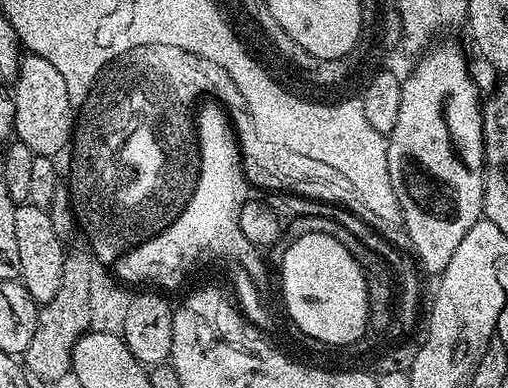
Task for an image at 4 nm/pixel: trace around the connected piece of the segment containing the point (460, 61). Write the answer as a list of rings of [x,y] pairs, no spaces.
[[[433,45],[431,48],[423,51],[415,59],[416,67],[409,72],[408,78],[402,81],[402,104],[398,111],[398,121],[394,123],[394,128],[386,136],[388,139],[388,159],[390,160],[390,184],[394,184],[394,192],[398,196],[398,204],[404,213],[404,230],[410,236],[412,241],[412,250],[414,254],[420,257],[419,265],[424,265],[423,273],[425,275],[433,274],[439,276],[443,274],[446,264],[450,264],[450,256],[454,256],[458,244],[462,244],[462,236],[474,228],[476,222],[481,221],[484,213],[483,208],[483,190],[485,178],[484,166],[484,140],[483,140],[483,109],[480,90],[476,87],[476,82],[472,79],[472,74],[468,71],[468,62],[464,59],[464,54],[456,46]]]

